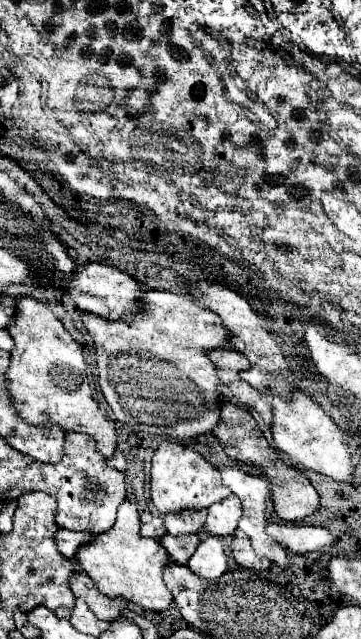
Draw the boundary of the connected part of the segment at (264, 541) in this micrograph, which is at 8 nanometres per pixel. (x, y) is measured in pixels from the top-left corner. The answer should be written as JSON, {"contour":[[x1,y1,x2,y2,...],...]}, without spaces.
{"contour":[[222,467,220,469,222,473,222,483,226,487,232,489,232,493,242,501,242,509,244,509,244,515,238,523,238,529,242,529,250,539,252,539,252,547,258,555,262,557,270,557,274,563,282,565,282,561,286,561,286,551,280,547,280,543,276,539,272,539,268,533,266,533,266,525,268,525,268,501,272,499,272,493,270,493,270,483,262,477,254,477,254,475,248,475,240,469,232,469,232,467]]}

